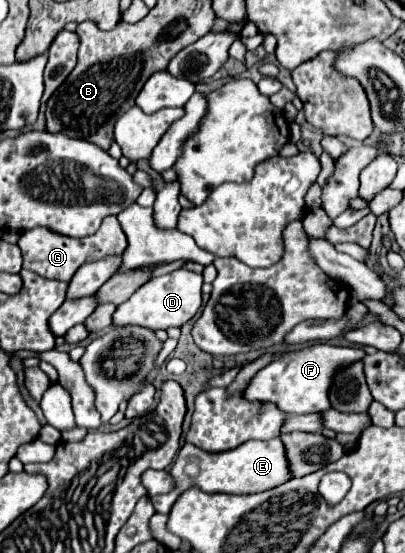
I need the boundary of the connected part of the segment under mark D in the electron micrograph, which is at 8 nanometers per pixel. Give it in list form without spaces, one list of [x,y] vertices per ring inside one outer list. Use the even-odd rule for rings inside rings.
[[[182,268],[170,274],[152,278],[148,280],[148,284],[138,288],[136,294],[130,296],[130,300],[118,306],[114,314],[114,326],[140,324],[152,330],[158,330],[158,328],[168,330],[170,326],[182,326],[184,322],[188,322],[198,312],[200,304],[202,304],[202,274]]]

